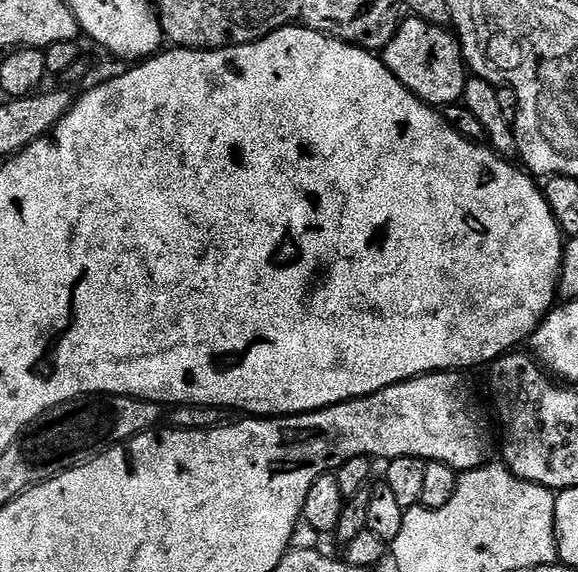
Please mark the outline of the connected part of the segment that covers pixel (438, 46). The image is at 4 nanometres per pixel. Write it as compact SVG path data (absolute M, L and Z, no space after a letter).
M419 18L401 19L396 25L396 33L382 49L382 59L394 78L425 104L447 106L457 103L464 95L464 54L460 51L459 39L447 27Z

